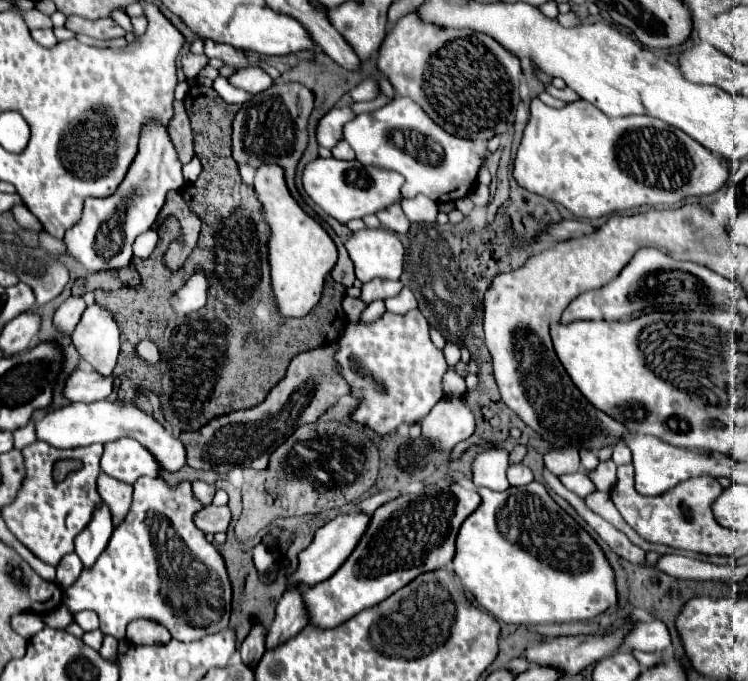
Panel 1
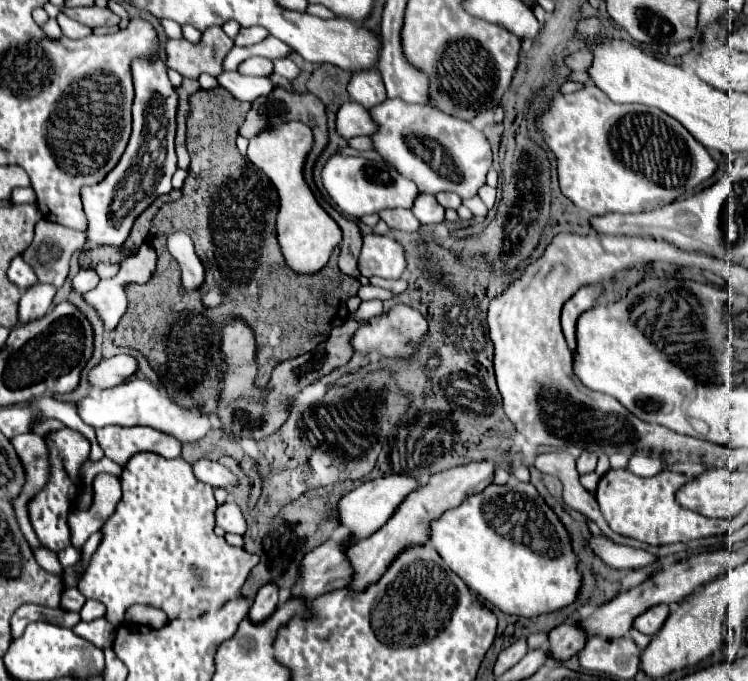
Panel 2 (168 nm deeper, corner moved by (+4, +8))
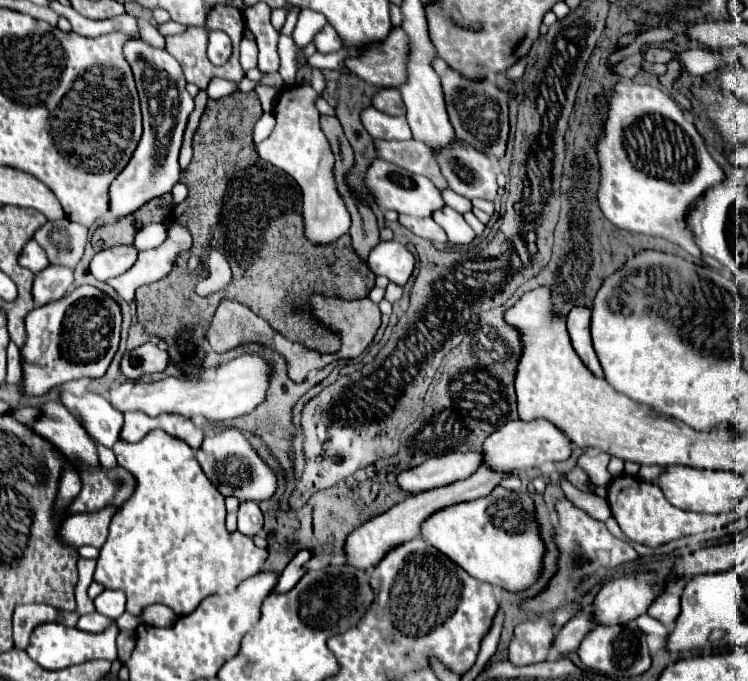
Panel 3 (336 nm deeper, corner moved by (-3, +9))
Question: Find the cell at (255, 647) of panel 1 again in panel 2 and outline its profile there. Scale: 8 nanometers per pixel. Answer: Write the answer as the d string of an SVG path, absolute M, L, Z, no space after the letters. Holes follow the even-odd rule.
M267 583L265 587L259 589L259 593L257 593L257 597L255 597L255 601L253 601L251 609L249 609L249 621L251 623L259 625L259 623L267 621L275 613L275 609L279 607L277 593L279 593L279 589L273 583Z

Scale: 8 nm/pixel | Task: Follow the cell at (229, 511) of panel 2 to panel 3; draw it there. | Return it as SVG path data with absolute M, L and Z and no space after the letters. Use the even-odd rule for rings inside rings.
M240 502L238 508L238 532L246 536L256 536L264 526L264 516L258 502Z

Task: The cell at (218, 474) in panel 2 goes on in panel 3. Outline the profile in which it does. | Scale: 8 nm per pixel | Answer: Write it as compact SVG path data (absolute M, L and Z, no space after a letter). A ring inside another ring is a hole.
M224 428L222 432L208 434L196 450L196 460L200 462L206 478L218 488L222 496L262 502L272 498L278 488L276 472L260 458L256 448L246 440L246 436L238 428Z

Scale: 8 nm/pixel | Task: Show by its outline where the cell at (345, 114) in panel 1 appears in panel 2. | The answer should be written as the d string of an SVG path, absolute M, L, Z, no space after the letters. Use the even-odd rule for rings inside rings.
M347 101L339 107L335 125L343 139L351 139L355 135L371 135L375 131L375 123L371 121L367 109L355 101Z

